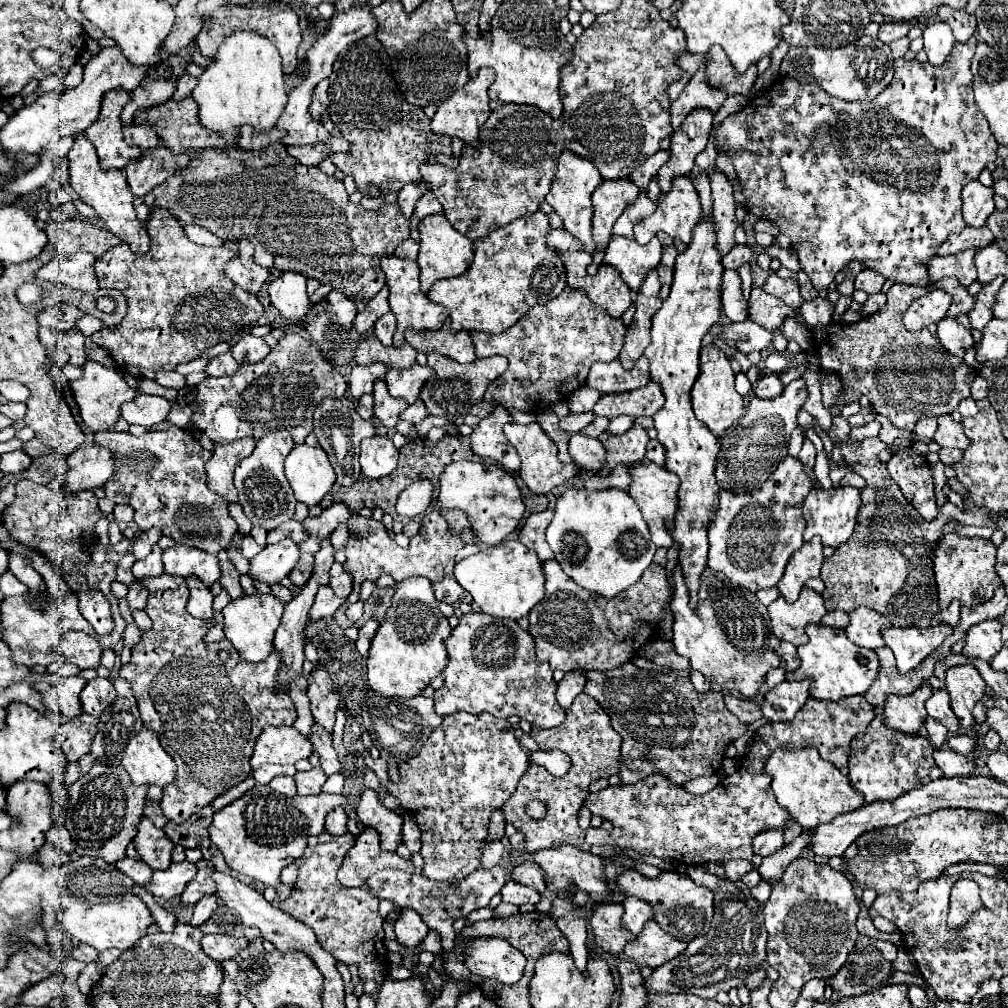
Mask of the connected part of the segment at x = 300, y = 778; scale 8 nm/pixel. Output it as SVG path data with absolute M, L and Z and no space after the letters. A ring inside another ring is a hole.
M314 767L314 769L306 771L306 773L296 773L294 779L296 779L298 795L318 795L322 791L326 775L324 775L322 769Z

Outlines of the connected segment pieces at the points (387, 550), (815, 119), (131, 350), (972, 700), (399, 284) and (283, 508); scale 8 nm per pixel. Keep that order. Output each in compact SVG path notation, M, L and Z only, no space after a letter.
M432 511L430 515L426 515L422 519L422 531L418 535L414 535L410 539L410 545L406 549L400 549L394 539L390 537L390 533L386 531L384 523L382 521L376 521L372 517L364 517L360 513L352 515L348 519L348 541L344 545L344 551L346 551L346 563L344 563L344 569L348 569L350 577L352 577L352 593L350 597L346 599L346 605L342 605L336 613L334 613L334 621L346 629L350 625L354 627L362 627L368 619L376 619L376 621L382 621L384 615L386 615L386 609L390 605L390 599L392 599L392 589L376 589L372 599L364 601L364 617L356 623L352 623L348 617L346 617L346 607L350 603L356 603L360 599L360 583L364 579L378 579L382 573L386 575L392 575L394 581L402 581L406 577L414 577L414 575L424 575L428 579L432 579L434 583L434 593L436 593L436 599L438 601L446 601L446 603L460 603L460 601L466 601L470 603L472 597L454 581L454 557L458 553L458 549L464 547L464 539L454 533L450 527L448 527L448 521L438 513L438 511Z
M972 35L968 43L956 43L952 53L950 53L950 57L940 67L934 67L930 63L920 63L916 59L912 59L912 61L896 59L894 61L894 79L890 81L890 85L876 99L870 99L870 101L850 101L848 103L848 101L830 97L816 83L798 83L796 79L778 77L772 83L770 89L766 89L764 93L754 97L738 113L732 113L716 129L716 149L724 149L728 153L728 157L734 161L734 169L736 169L736 175L738 175L738 179L742 183L742 193L746 197L748 211L754 217L758 217L758 219L768 219L768 221L778 225L782 235L786 235L790 239L792 249L796 251L796 255L800 259L800 267L806 271L806 275L810 277L812 285L818 291L826 289L834 281L834 275L840 269L844 269L850 261L860 261L864 267L874 269L880 275L884 275L886 279L892 279L896 283L920 285L920 287L934 285L934 287L940 287L940 289L948 291L952 295L952 299L954 299L952 307L948 311L948 317L956 317L958 313L968 313L968 309L972 309L974 297L968 293L968 289L958 279L940 279L936 283L930 281L930 277L928 277L928 261L936 255L938 247L946 241L948 235L960 233L962 227L964 227L964 219L962 219L962 213L960 213L960 191L962 191L962 187L968 181L978 179L978 175L986 167L986 163L996 159L998 143L992 137L992 131L988 129L988 121L984 121L982 113L976 109L974 93L972 93L970 61L972 61L976 43L978 43L976 35Z
M154 209L146 221L150 235L150 249L146 255L136 255L126 243L110 249L96 259L94 271L100 287L116 287L128 297L128 315L118 327L104 327L94 335L94 343L110 351L116 365L132 377L154 379L158 371L172 371L180 363L188 363L200 357L206 349L220 341L230 341L238 331L254 325L264 313L264 307L256 295L246 293L236 283L232 283L222 265L236 253L224 245L206 247L196 245L188 239L184 227L168 209Z
M958 665L946 671L946 691L950 693L950 707L962 727L972 727L974 705L984 697L986 683L974 665Z
M384 255L380 259L382 271L386 275L386 283L390 287L390 309L396 315L396 333L394 333L394 345L402 345L404 341L404 331L406 329L414 329L414 331L424 331L424 329L440 329L444 319L448 317L448 309L444 309L444 305L434 305L428 295L424 291L420 291L420 281L418 281L418 263L404 257L398 259L396 255Z
M288 429L268 431L264 437L256 441L256 447L250 457L242 459L236 465L234 473L234 485L238 489L238 501L246 513L246 517L264 529L276 529L280 523L294 517L296 499L292 493L292 487L288 485L288 479L284 475L284 459L294 447L294 439Z

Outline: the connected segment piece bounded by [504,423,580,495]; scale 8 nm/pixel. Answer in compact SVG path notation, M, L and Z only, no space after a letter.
M508 423L504 425L504 435L508 443L518 451L522 467L520 467L520 477L528 485L532 493L548 493L552 487L562 485L566 479L574 477L580 467L576 463L562 463L558 459L558 447L556 443L544 433L544 429L538 423L528 423L528 425L518 425L518 423Z

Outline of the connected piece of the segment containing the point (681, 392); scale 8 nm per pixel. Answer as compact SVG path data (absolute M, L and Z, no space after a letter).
M702 215L686 251L676 257L670 295L652 317L652 341L644 351L650 361L650 377L662 385L666 397L664 407L654 415L654 427L658 431L658 441L666 447L666 467L680 477L680 503L676 517L670 521L670 531L674 535L674 543L680 547L678 561L690 591L692 607L696 607L698 601L698 577L704 571L708 557L706 529L712 509L716 509L716 493L720 489L714 479L720 441L702 421L696 419L690 405L690 389L700 373L702 337L718 323L722 309L720 289L724 267L722 255L716 249L716 241L718 227L714 217Z

